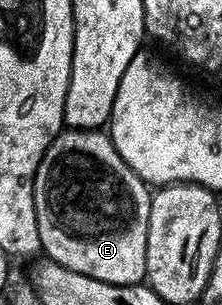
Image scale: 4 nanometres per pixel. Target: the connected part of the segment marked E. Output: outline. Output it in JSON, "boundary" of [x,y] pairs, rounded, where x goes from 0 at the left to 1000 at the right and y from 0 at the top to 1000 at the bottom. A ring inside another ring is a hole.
{"boundary":[[[464,423],[275,426],[171,538],[144,639],[180,813],[230,856],[477,931],[626,938],[662,915],[658,774],[689,626],[532,511]]]}

